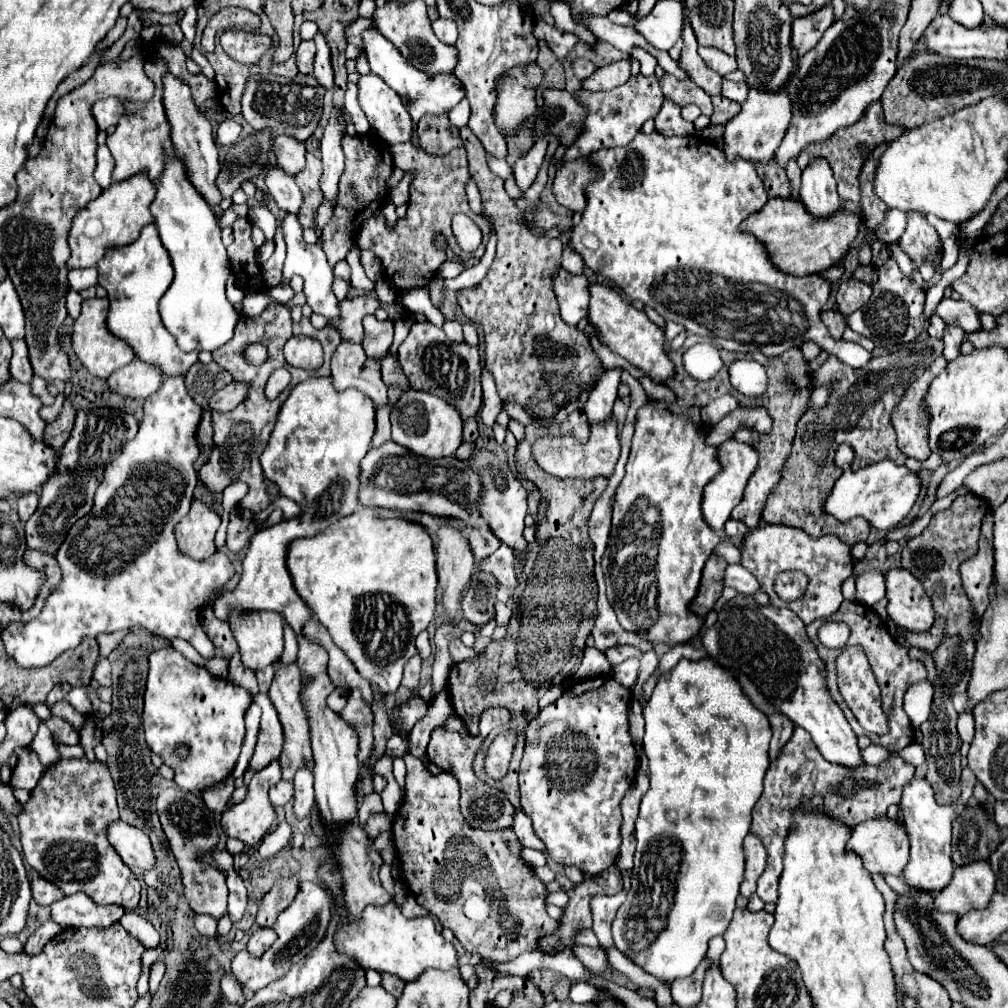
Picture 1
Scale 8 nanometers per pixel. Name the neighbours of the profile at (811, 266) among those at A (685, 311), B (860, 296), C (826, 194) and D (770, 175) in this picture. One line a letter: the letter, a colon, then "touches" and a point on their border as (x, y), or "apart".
A: touches (767, 249)
B: apart
C: touches (816, 215)
D: touches (779, 196)

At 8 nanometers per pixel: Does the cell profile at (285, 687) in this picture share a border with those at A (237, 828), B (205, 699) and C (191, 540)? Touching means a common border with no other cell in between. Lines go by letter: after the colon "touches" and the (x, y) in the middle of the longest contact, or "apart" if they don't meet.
A: touches (280, 768)
B: apart
C: apart

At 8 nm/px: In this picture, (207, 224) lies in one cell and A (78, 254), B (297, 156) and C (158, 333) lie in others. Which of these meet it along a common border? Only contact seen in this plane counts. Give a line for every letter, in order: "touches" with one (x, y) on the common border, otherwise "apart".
A: touches (152, 203)
B: apart
C: touches (165, 292)

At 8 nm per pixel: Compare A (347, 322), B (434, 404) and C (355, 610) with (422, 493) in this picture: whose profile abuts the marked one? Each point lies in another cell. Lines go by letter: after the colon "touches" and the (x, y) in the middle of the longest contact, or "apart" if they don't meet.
A: apart
B: touches (419, 454)
C: touches (369, 507)

